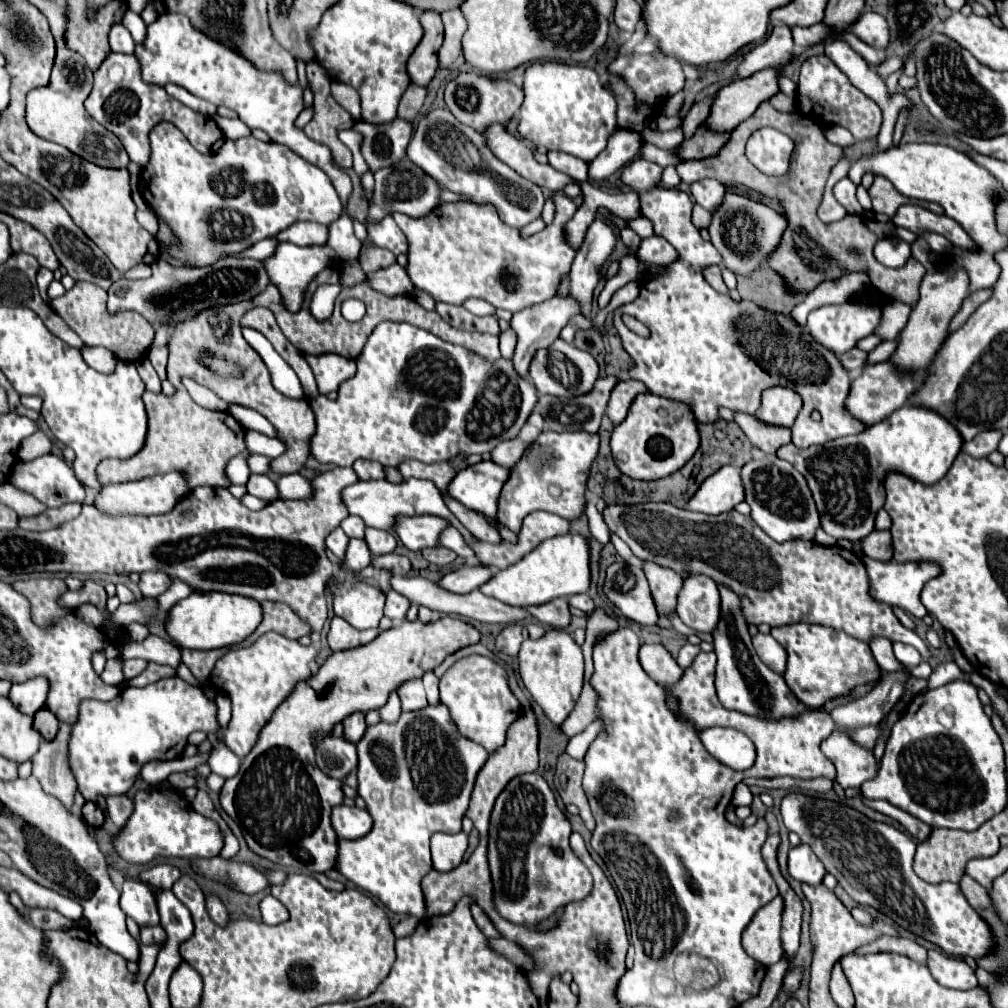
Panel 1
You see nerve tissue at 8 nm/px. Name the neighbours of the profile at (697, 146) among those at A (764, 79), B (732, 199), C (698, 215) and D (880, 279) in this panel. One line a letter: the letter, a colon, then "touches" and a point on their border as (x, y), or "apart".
A: touches (715, 130)
B: apart
C: apart
D: touches (713, 155)

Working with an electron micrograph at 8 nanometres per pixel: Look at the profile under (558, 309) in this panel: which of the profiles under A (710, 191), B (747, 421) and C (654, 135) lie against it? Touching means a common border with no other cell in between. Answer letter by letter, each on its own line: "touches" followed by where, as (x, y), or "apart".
A: apart
B: apart
C: apart

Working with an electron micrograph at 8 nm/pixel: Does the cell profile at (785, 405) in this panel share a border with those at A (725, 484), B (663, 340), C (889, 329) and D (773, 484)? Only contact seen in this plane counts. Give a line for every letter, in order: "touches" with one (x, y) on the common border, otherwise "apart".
A: apart
B: touches (787, 388)
C: apart
D: apart

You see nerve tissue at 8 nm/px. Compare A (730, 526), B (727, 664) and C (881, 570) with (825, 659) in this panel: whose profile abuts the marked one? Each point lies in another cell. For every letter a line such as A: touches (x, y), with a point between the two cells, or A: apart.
A: touches (823, 625)
B: touches (793, 693)
C: apart

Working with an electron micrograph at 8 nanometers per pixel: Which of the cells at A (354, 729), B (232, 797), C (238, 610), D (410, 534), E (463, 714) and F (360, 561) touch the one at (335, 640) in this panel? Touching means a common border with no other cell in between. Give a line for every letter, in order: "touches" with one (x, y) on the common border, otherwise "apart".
A: apart
B: touches (361, 645)
C: apart
D: apart
E: apart
F: apart

